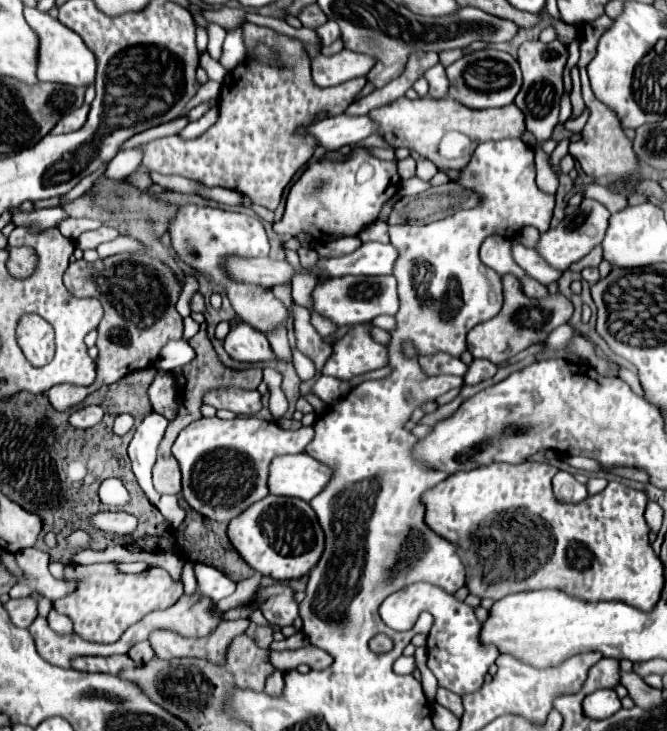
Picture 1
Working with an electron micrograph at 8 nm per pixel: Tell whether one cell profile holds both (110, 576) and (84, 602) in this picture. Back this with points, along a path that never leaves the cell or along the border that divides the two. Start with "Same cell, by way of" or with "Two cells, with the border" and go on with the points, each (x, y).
Same cell, by way of (99, 596)

